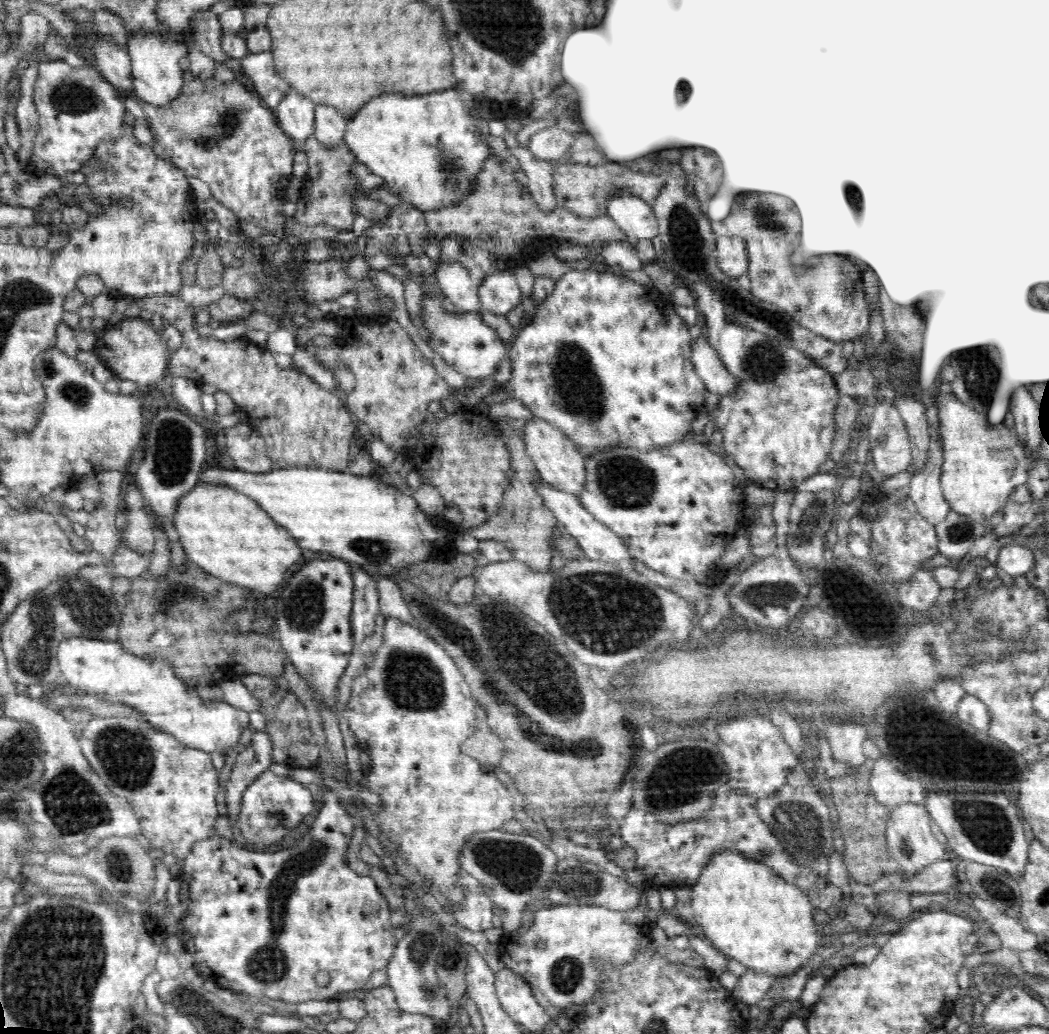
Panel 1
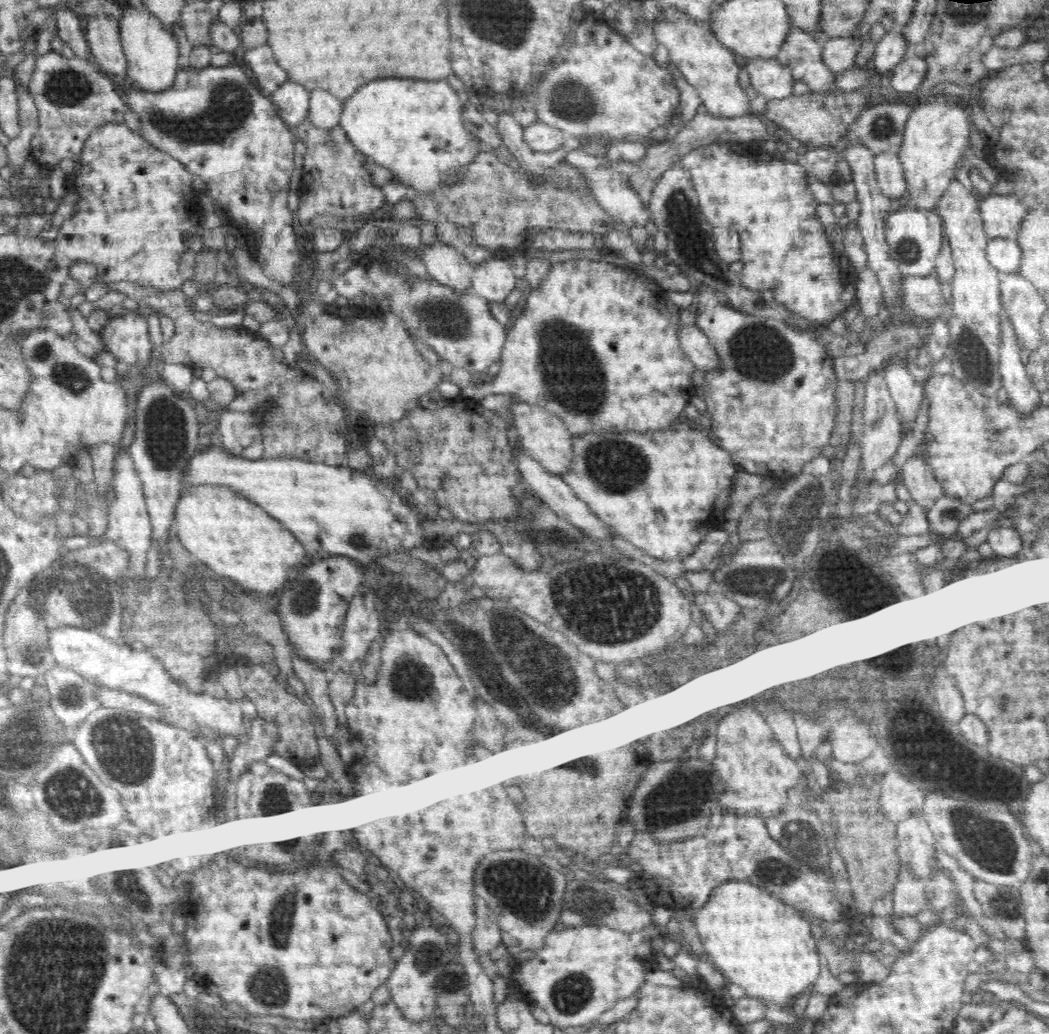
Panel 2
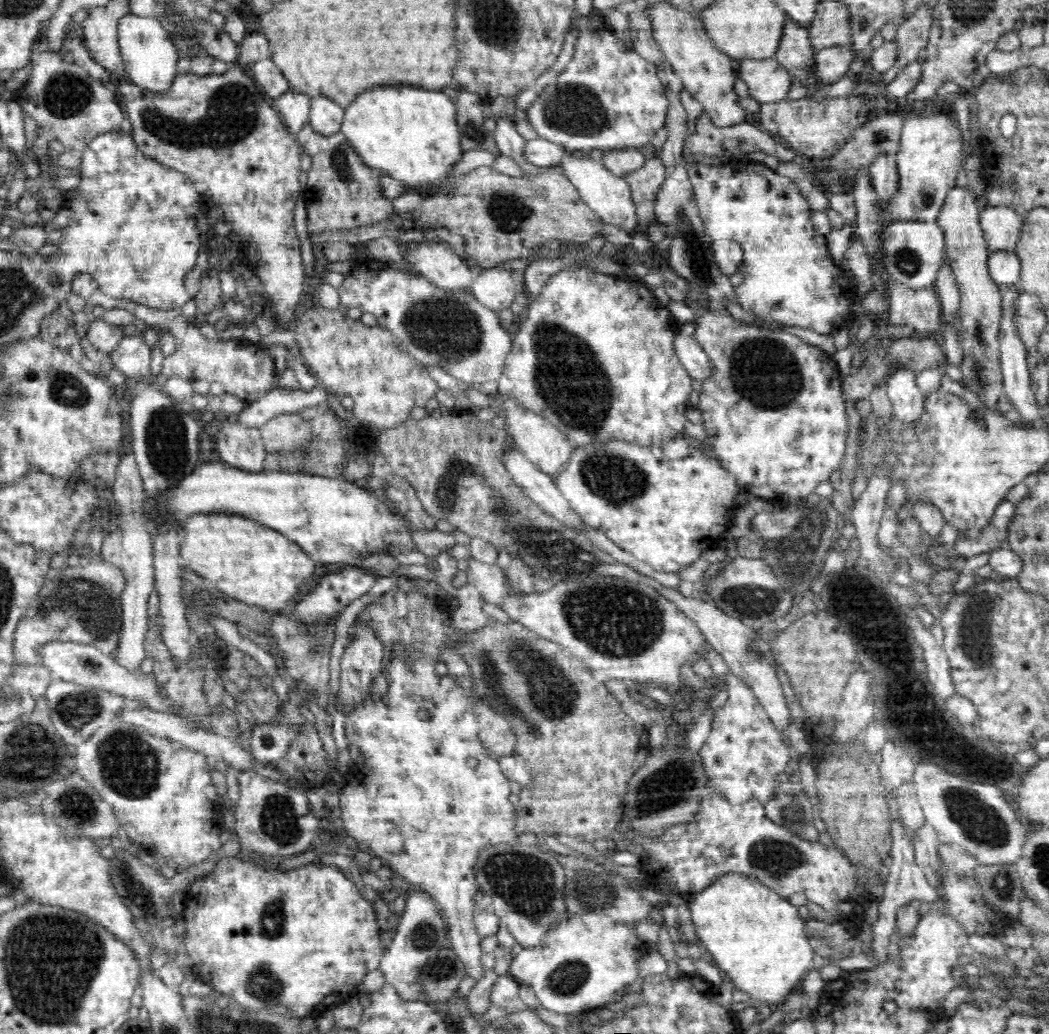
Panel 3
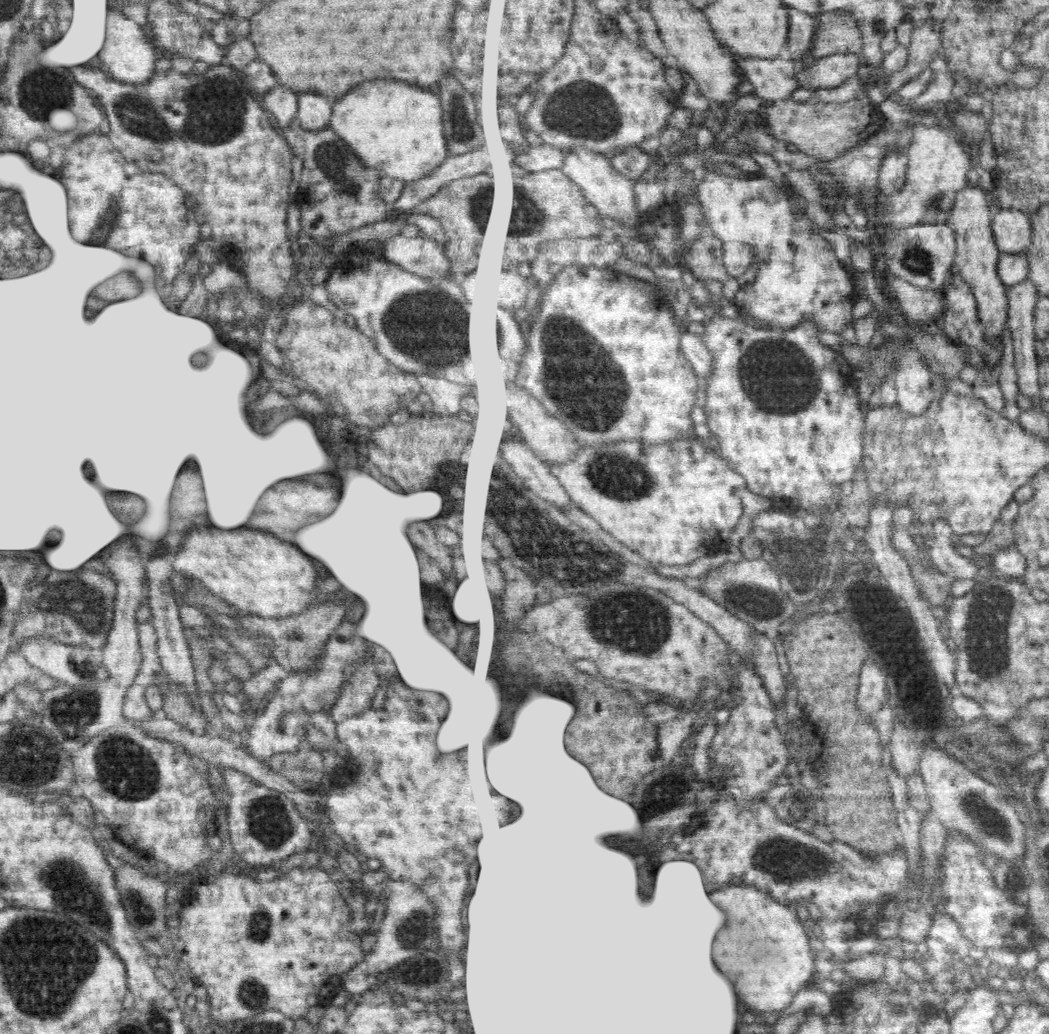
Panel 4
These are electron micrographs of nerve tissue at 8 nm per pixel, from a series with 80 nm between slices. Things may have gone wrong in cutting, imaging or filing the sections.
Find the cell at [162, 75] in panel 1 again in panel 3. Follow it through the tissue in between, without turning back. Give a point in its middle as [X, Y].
[150, 56]

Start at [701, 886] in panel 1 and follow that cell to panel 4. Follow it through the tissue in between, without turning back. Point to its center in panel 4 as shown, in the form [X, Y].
[759, 947]

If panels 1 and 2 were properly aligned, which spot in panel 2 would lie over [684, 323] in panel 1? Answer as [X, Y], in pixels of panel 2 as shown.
[680, 309]

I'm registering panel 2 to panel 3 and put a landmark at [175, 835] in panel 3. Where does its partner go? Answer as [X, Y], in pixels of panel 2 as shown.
[172, 824]

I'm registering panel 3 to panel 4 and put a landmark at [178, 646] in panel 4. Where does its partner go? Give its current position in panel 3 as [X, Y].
[184, 646]

